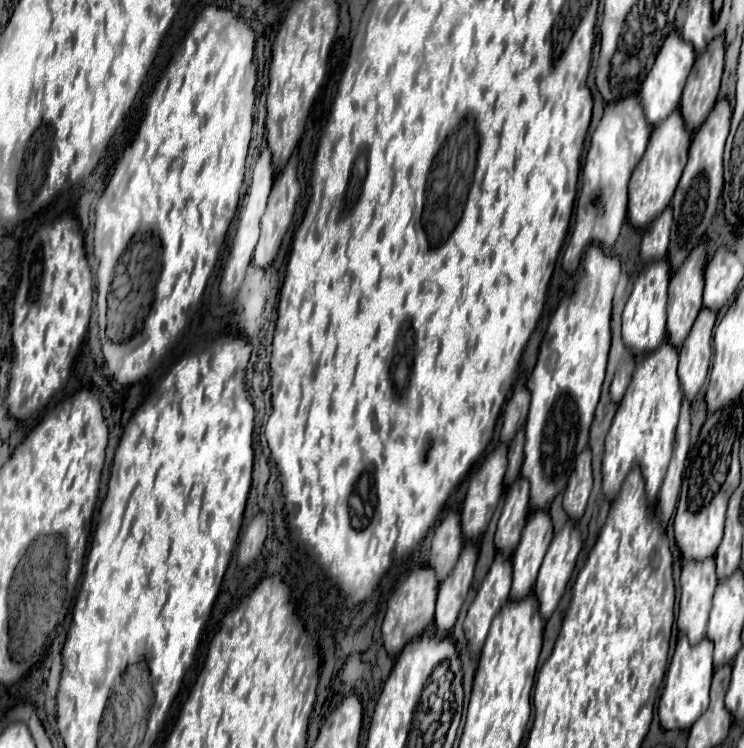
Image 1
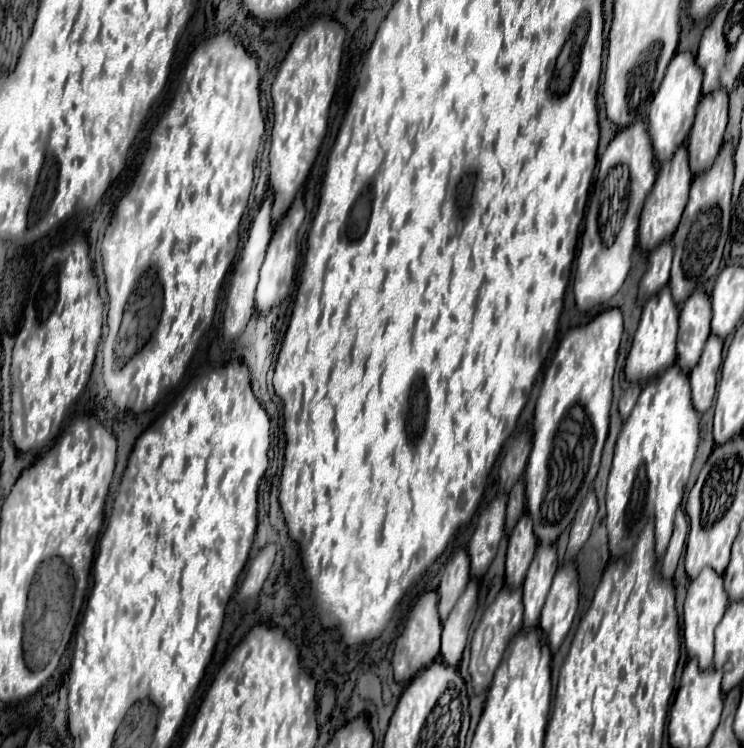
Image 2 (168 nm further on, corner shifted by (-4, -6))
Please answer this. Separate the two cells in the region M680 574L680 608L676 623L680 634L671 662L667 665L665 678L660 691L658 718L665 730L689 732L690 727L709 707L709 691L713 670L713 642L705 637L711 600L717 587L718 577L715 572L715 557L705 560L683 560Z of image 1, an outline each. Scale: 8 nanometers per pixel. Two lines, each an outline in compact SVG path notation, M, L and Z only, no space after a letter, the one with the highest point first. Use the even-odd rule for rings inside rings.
M715 557L705 558L705 560L683 560L682 574L680 574L680 608L676 616L676 623L679 632L686 635L691 644L697 644L705 638L711 600L717 587L718 577L715 572Z
M680 633L674 655L669 665L667 665L662 689L657 701L658 718L663 729L689 732L692 724L709 707L709 691L711 690L714 669L713 642L705 637L697 644L691 644L686 635Z

